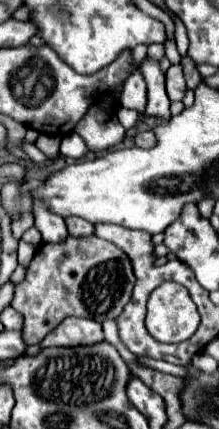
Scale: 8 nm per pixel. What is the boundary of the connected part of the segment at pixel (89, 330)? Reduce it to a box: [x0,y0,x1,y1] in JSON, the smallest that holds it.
[41,318,103,348]

